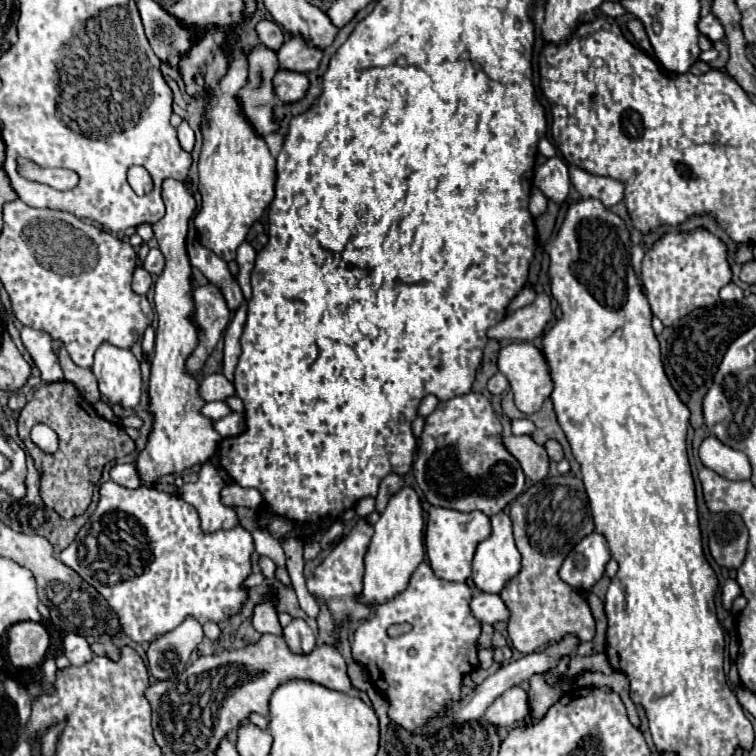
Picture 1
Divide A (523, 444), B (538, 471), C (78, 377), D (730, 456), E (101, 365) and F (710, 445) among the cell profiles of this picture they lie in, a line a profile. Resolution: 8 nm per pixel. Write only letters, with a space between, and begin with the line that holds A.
A B
C
D F
E

